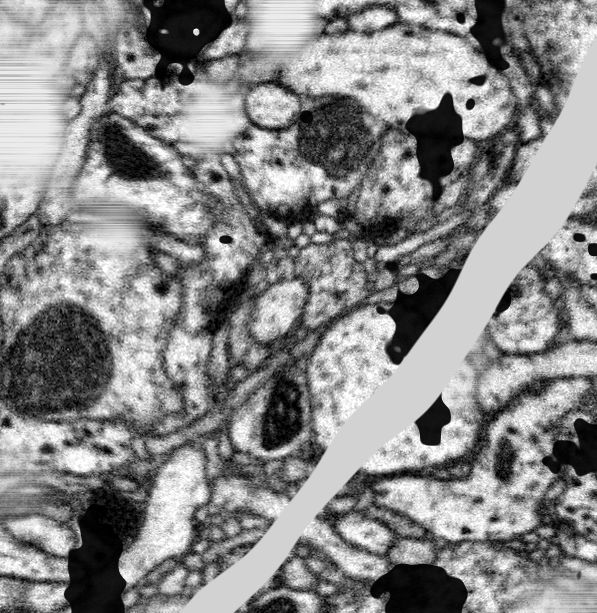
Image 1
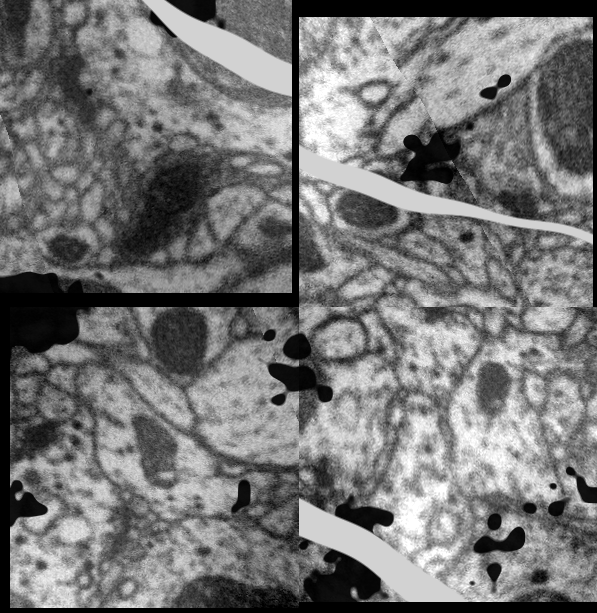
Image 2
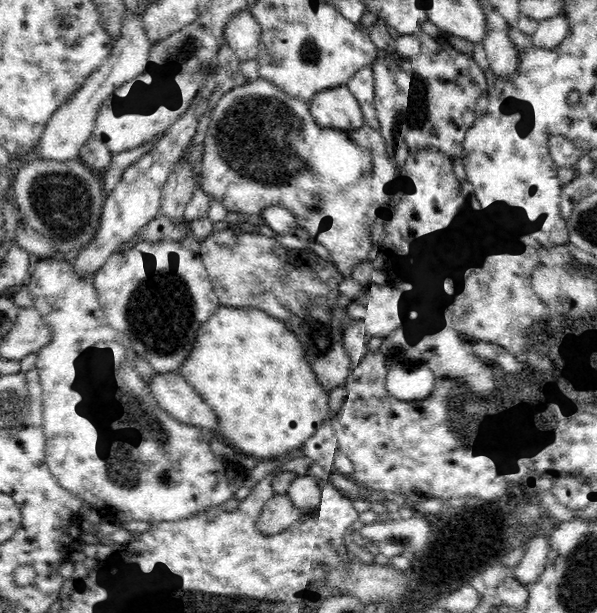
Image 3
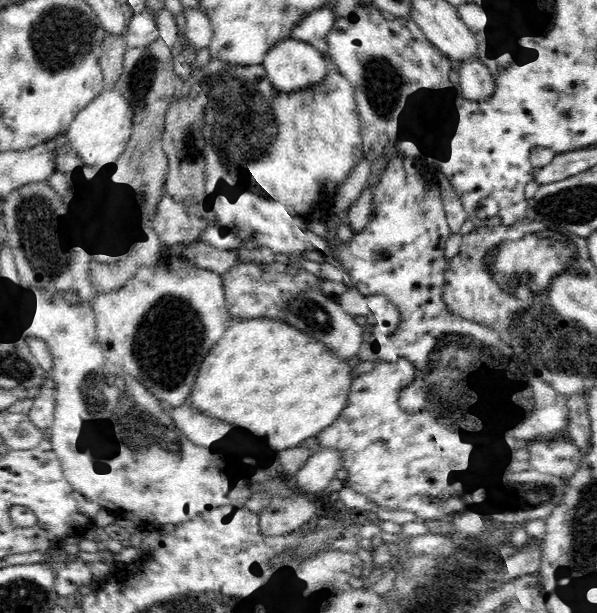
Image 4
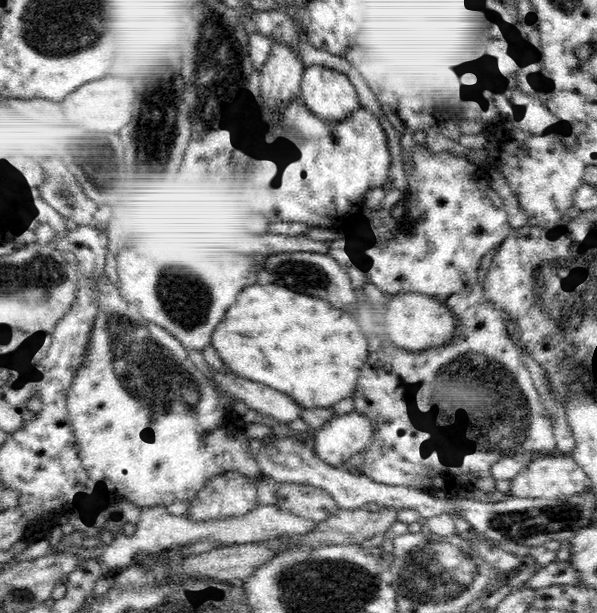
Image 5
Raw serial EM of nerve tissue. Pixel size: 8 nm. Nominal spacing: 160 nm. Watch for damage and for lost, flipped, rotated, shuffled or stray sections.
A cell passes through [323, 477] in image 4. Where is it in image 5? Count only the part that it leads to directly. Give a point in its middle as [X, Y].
[345, 436]

